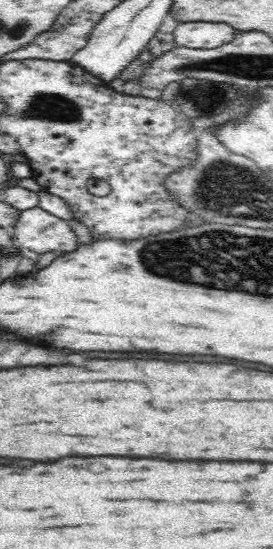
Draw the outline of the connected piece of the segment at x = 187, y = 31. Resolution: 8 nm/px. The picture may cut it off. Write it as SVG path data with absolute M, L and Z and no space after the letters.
M184 20L174 26L172 41L174 44L190 48L212 48L227 40L236 30L226 24L204 21Z

